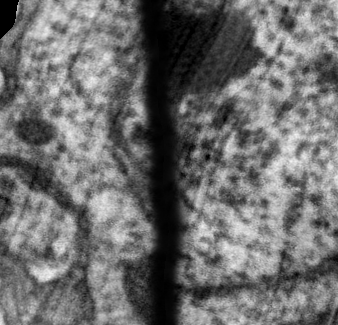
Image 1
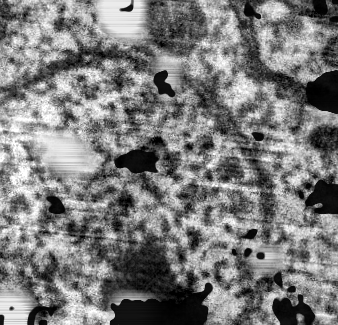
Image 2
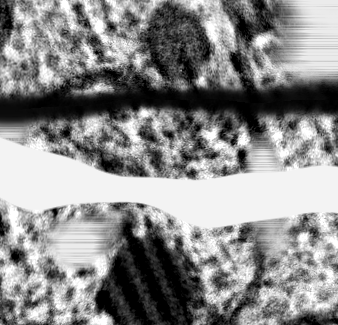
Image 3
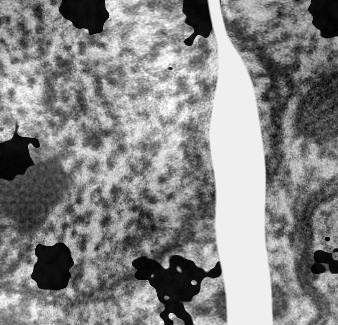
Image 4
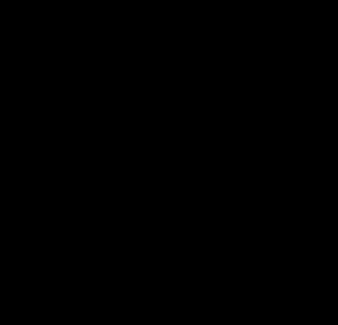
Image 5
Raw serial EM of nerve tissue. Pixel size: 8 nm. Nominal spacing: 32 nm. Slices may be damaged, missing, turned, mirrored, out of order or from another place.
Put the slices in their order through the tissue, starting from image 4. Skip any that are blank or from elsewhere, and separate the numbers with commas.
4, 2, 1, 3

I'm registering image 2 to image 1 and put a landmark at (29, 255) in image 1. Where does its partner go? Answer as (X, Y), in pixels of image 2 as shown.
(290, 19)

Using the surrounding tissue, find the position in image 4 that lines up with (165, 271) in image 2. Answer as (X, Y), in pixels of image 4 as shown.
(52, 202)

